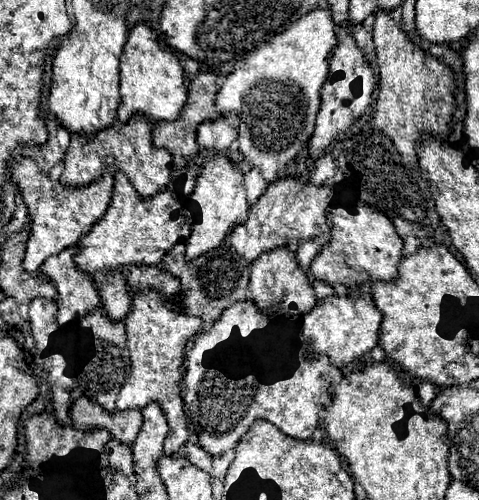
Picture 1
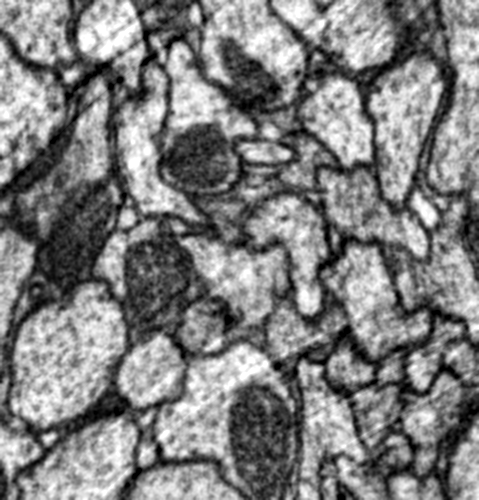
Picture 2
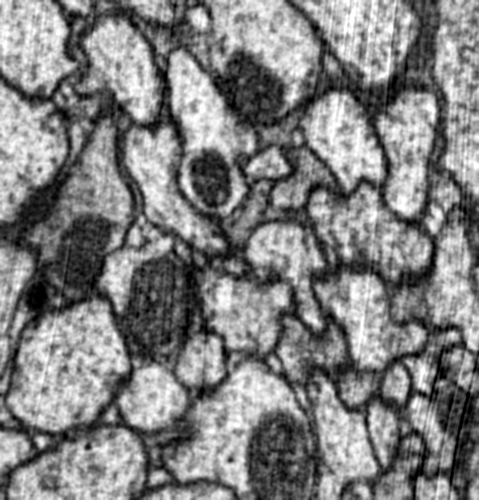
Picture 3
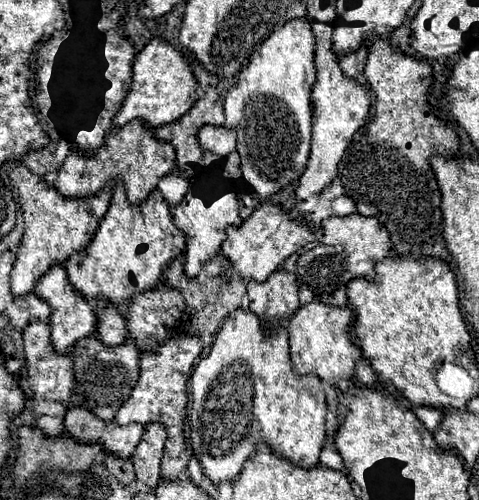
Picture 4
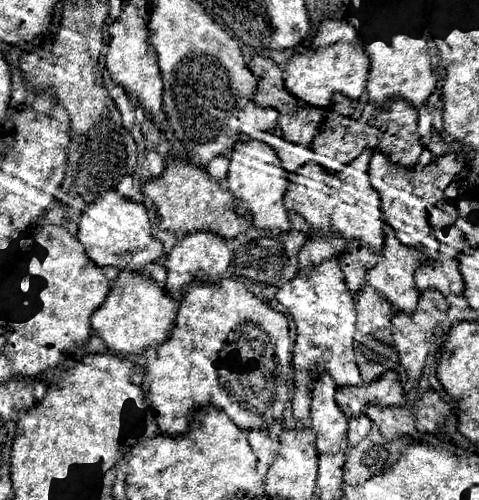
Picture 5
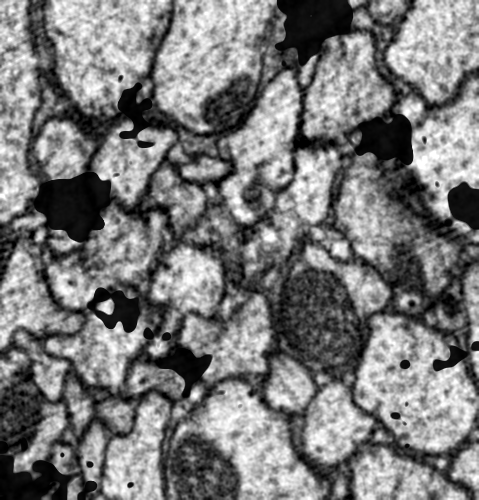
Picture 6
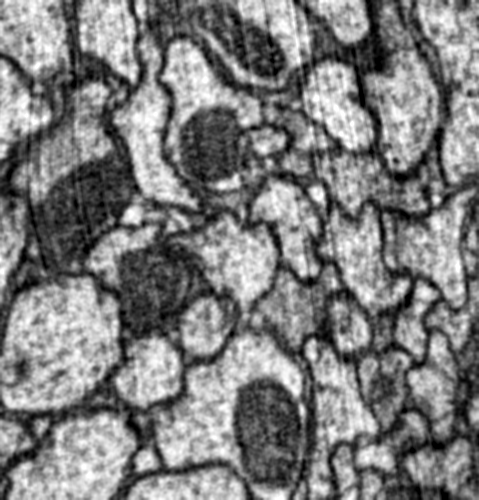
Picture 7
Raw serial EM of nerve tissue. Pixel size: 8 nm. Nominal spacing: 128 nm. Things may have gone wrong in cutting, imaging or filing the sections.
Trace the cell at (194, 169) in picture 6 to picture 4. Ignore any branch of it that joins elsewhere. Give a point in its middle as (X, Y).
(217, 139)

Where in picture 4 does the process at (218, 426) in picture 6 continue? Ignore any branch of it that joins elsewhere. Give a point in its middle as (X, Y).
(245, 385)

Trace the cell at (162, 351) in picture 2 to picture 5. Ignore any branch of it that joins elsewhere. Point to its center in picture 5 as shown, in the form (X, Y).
(136, 314)

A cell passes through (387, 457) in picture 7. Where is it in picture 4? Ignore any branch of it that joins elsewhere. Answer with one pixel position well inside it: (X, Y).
(81, 424)

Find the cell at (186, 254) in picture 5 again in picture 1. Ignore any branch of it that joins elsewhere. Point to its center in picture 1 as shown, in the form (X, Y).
(277, 284)

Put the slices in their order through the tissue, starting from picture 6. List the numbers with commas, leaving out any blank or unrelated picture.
6, 3, 2, 7, 4, 1, 5

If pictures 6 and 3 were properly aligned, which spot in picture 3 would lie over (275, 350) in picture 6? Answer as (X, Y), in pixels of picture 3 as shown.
(210, 344)

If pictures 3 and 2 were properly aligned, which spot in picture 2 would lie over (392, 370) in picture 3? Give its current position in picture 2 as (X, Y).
(392, 378)

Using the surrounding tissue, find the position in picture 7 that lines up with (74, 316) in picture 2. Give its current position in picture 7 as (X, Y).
(68, 319)

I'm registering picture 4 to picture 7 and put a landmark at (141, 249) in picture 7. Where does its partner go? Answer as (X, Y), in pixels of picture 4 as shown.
(329, 245)

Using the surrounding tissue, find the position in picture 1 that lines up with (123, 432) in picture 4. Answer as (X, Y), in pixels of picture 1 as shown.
(121, 434)

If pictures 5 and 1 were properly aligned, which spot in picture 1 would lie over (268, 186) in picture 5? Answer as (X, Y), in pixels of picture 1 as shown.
(212, 193)

